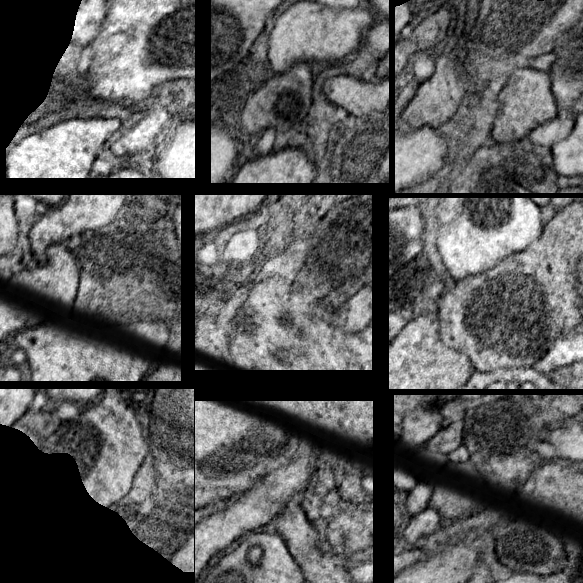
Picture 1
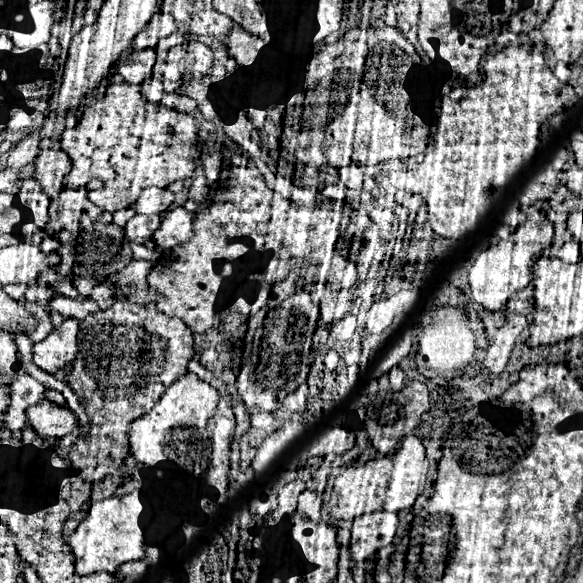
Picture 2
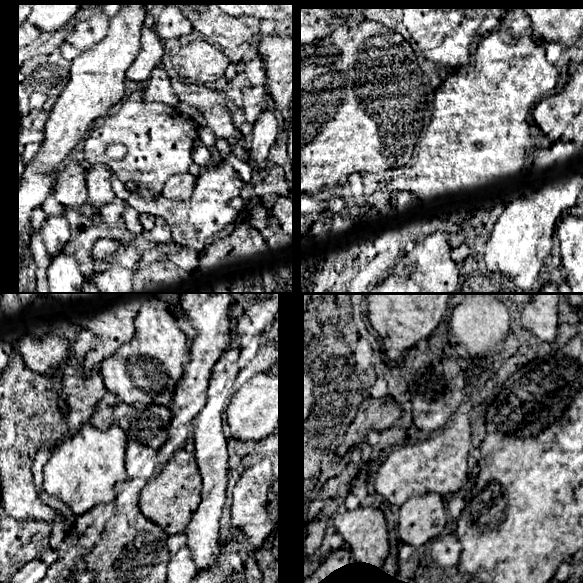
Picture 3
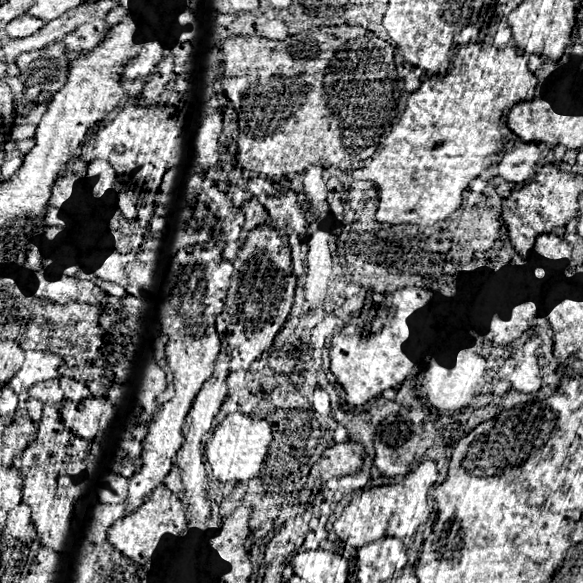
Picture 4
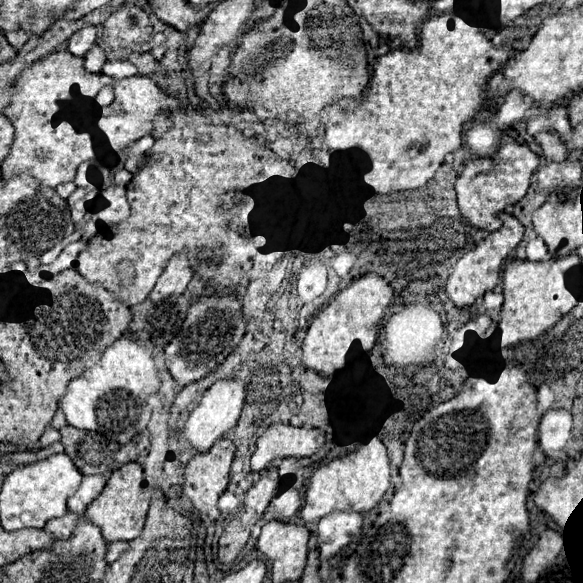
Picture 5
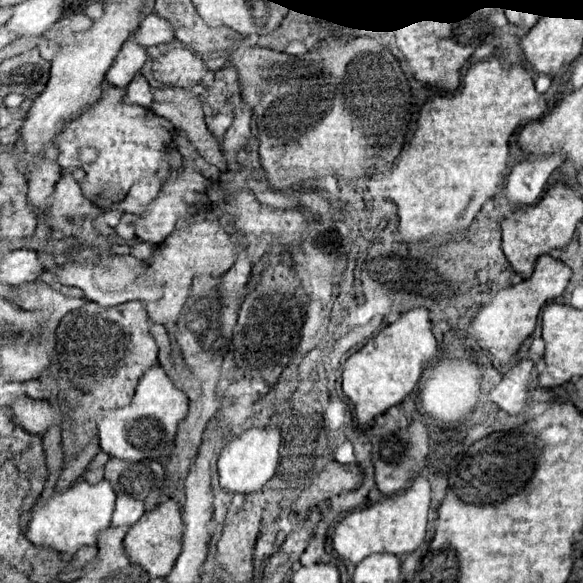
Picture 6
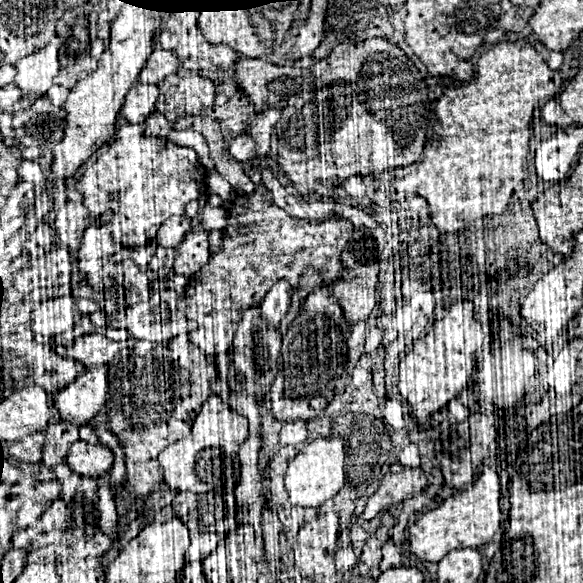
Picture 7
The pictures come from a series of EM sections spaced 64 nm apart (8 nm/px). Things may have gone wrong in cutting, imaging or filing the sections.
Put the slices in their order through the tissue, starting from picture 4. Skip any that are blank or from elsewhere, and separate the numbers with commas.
4, 3, 6, 7, 2, 1, 5

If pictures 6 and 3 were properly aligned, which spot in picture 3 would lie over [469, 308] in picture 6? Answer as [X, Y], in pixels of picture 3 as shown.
[484, 226]

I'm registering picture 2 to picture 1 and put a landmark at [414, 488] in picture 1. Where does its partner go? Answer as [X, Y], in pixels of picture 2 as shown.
[160, 96]

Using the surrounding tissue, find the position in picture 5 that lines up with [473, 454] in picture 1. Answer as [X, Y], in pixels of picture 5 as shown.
[52, 193]

